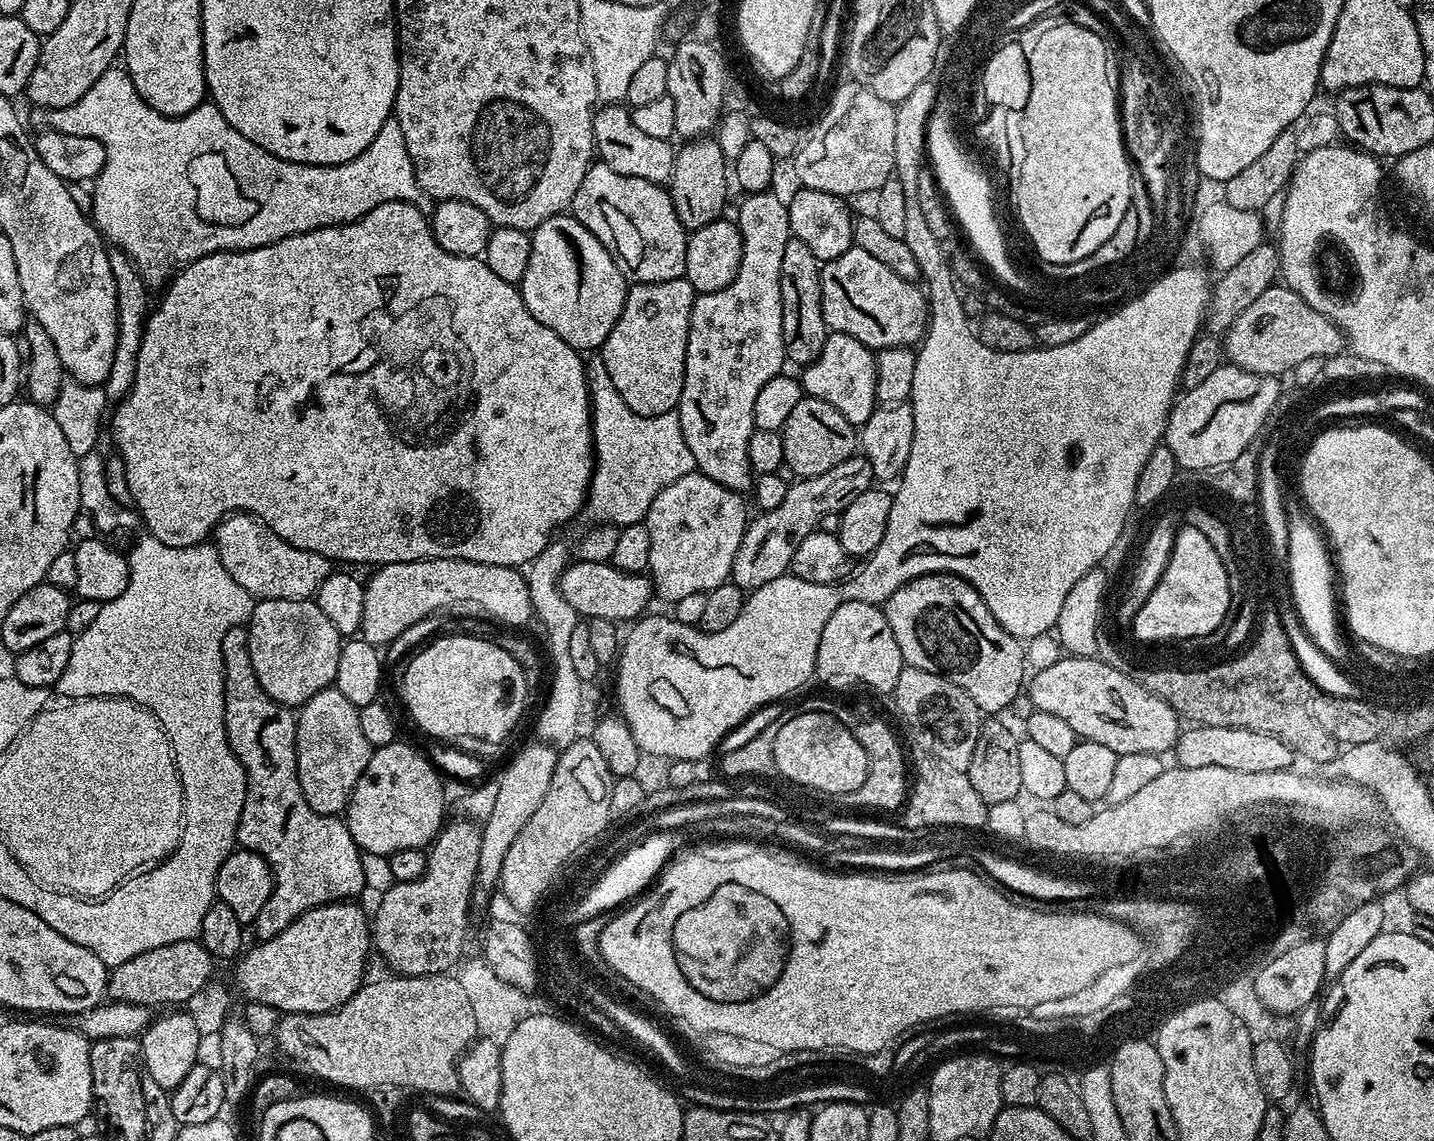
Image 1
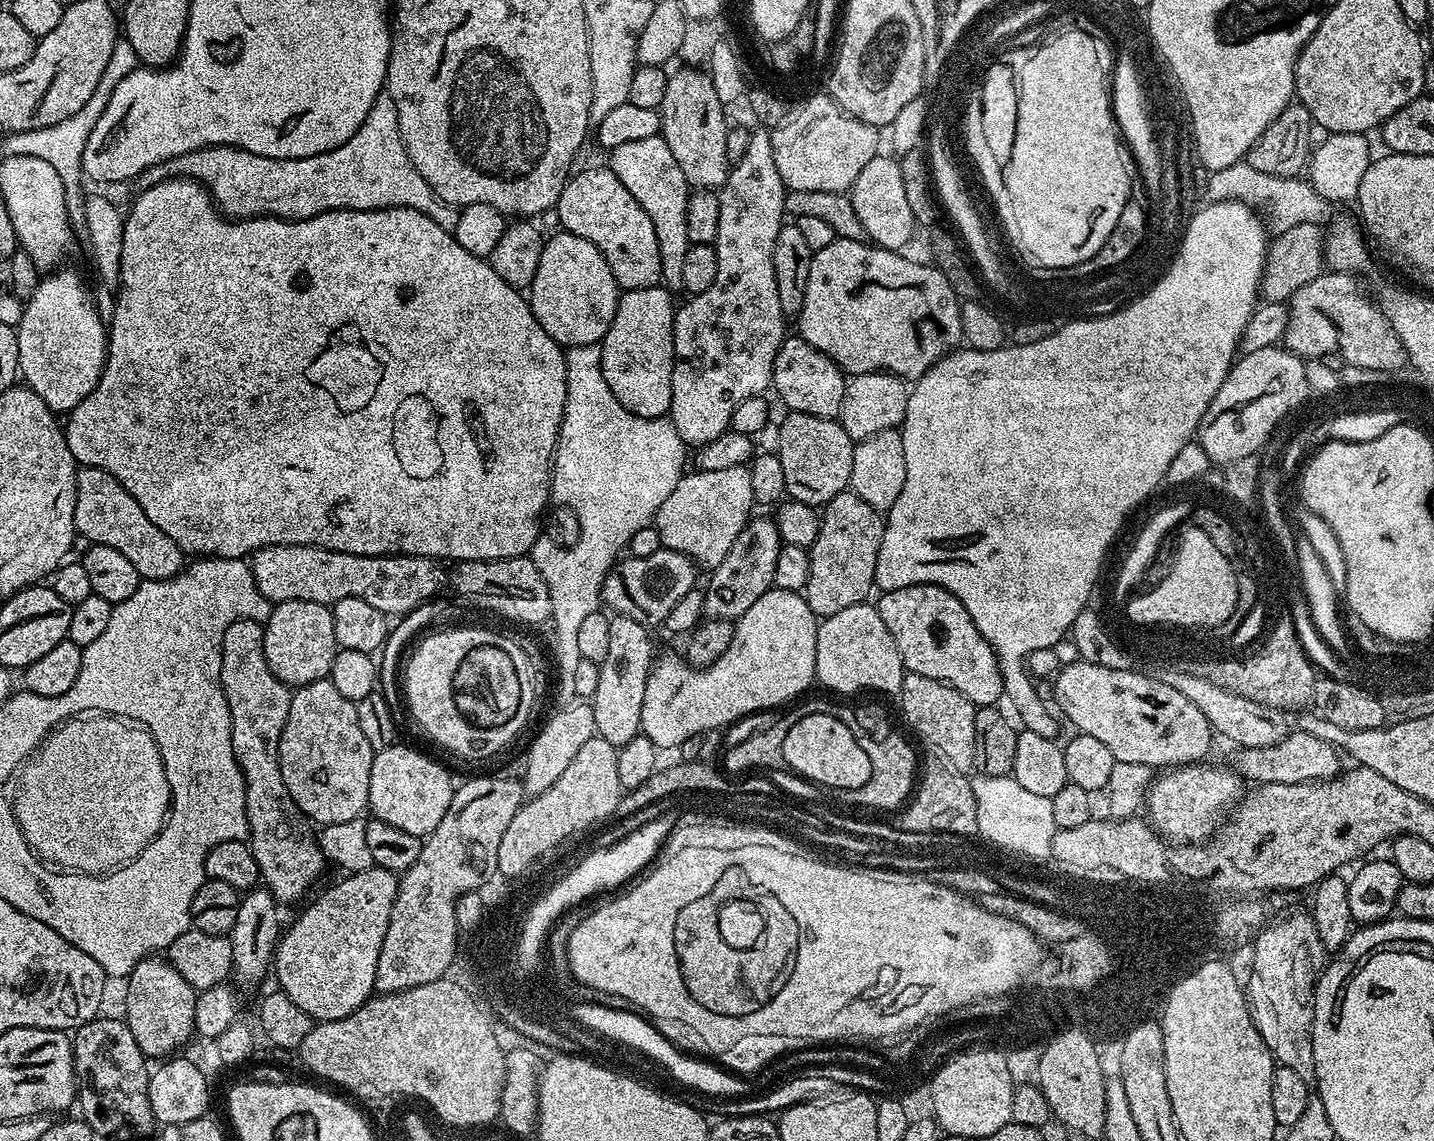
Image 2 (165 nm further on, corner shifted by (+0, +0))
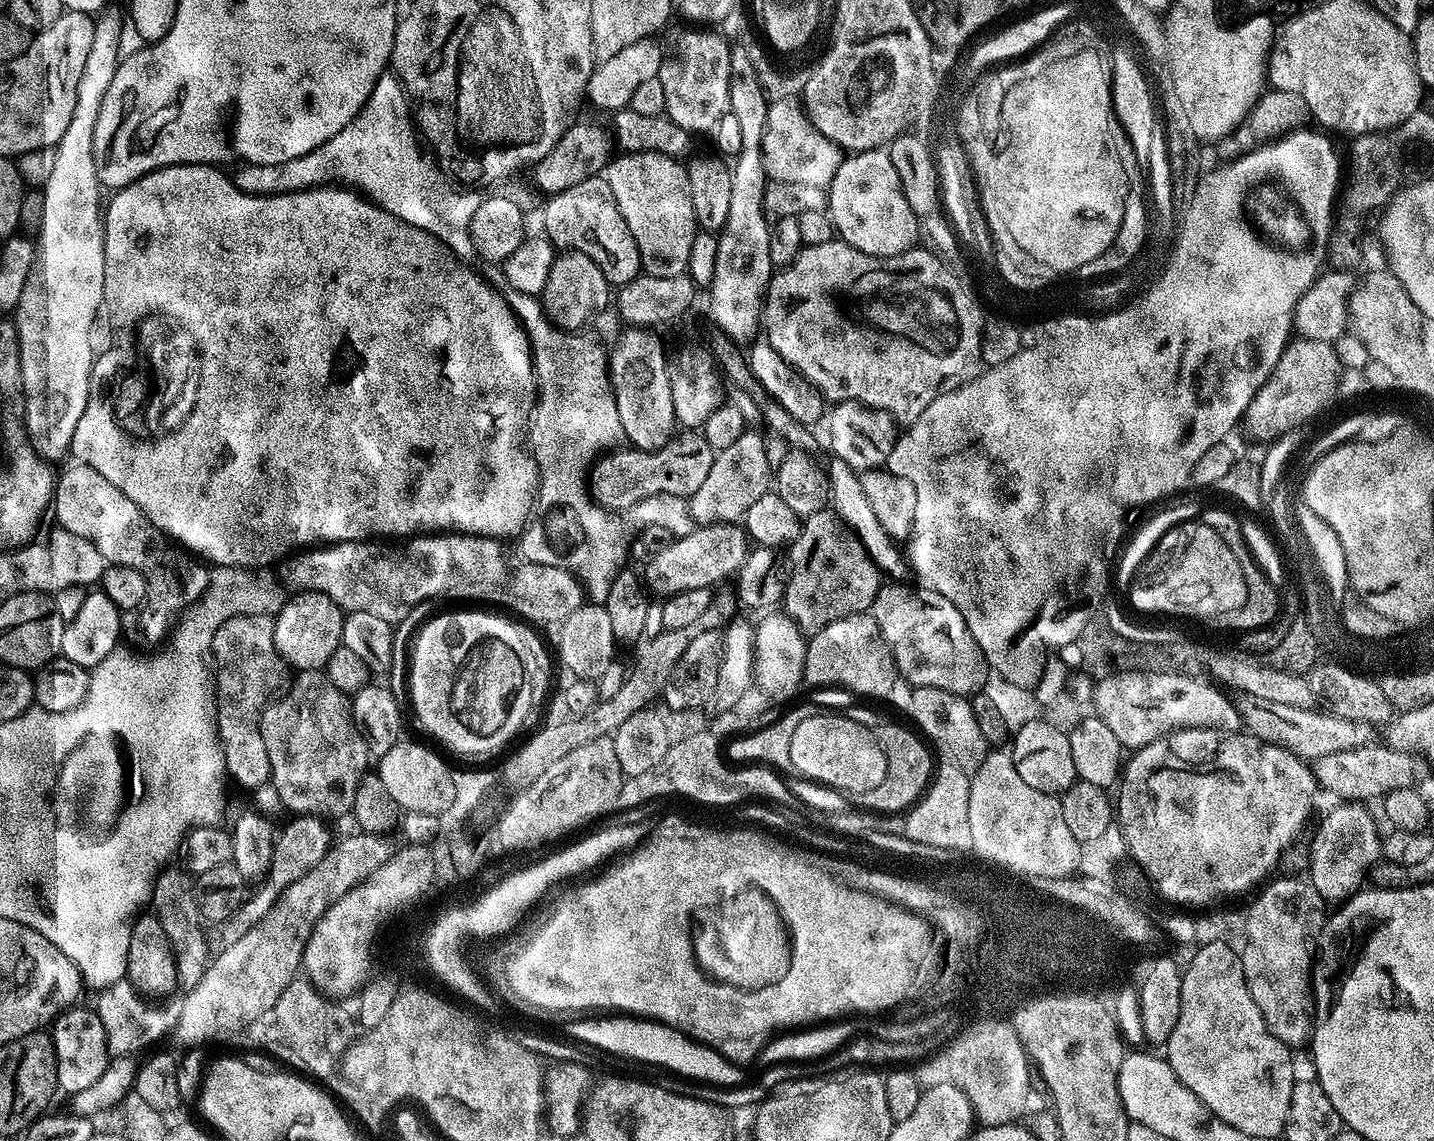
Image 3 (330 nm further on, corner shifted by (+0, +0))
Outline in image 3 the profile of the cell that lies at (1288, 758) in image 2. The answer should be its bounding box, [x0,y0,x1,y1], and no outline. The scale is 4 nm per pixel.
[1314,746,1417,802]

